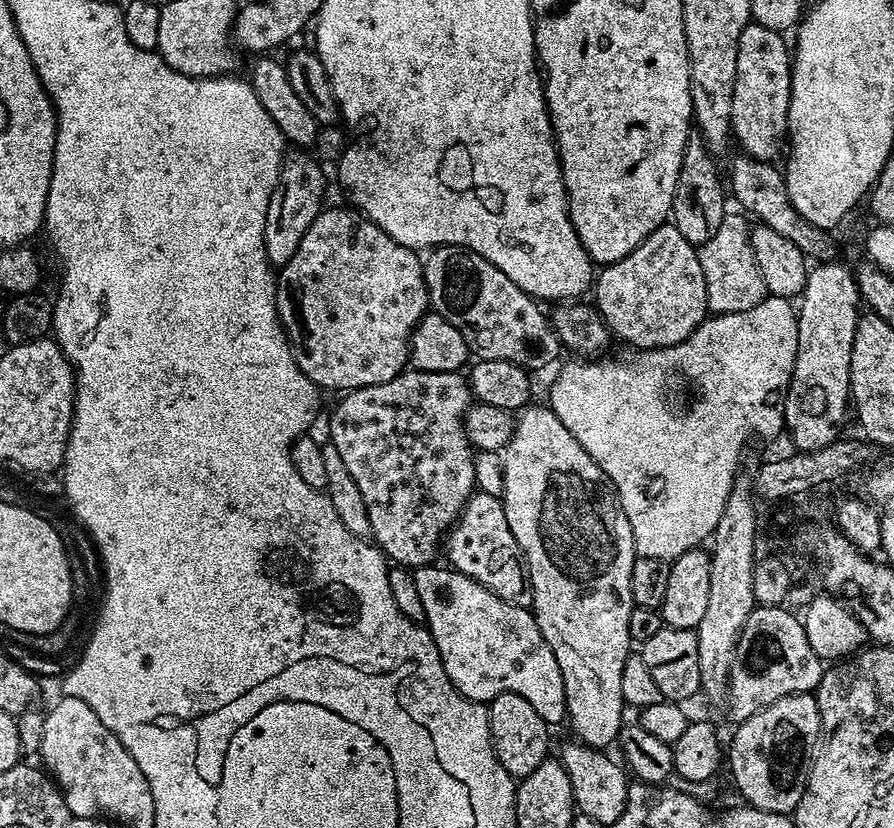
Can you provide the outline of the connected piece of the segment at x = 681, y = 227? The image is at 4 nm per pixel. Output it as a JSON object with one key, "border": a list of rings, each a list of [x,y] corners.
{"border":[[[698,134],[689,135],[684,153],[682,154],[682,166],[676,183],[676,193],[672,199],[671,223],[694,246],[702,245],[710,241],[718,231],[718,226],[726,213],[724,196],[726,200],[726,188],[722,183],[722,172],[716,169],[717,157],[706,146],[706,142]]]}

